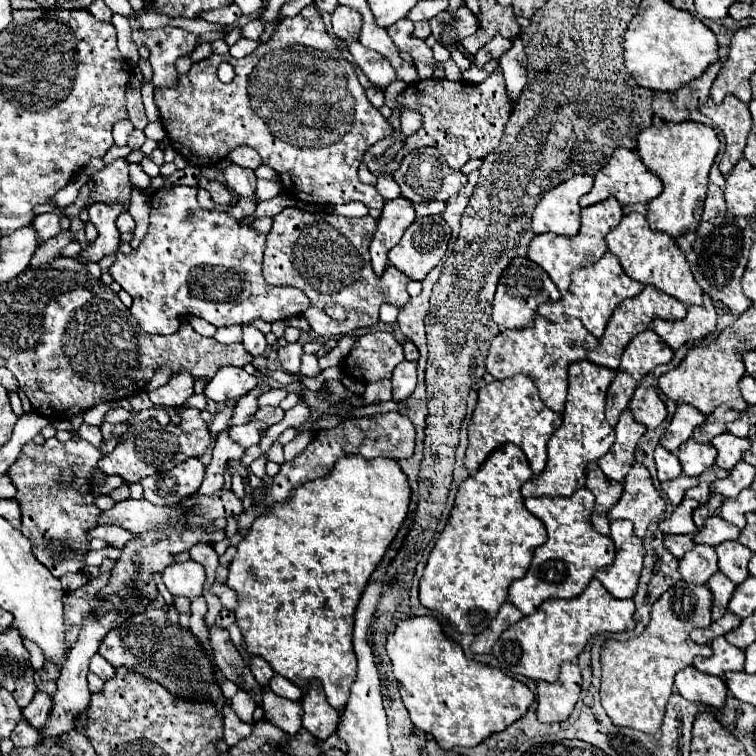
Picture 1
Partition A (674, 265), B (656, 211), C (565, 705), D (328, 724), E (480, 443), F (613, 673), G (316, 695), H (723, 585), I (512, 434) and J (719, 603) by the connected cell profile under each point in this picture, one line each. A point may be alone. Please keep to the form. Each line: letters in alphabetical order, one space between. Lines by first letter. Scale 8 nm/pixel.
A
B
C
D G
E I
F
H J

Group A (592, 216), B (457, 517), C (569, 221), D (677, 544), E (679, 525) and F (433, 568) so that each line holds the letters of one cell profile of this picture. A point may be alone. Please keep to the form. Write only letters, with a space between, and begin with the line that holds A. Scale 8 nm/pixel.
A
B F
C
D
E

